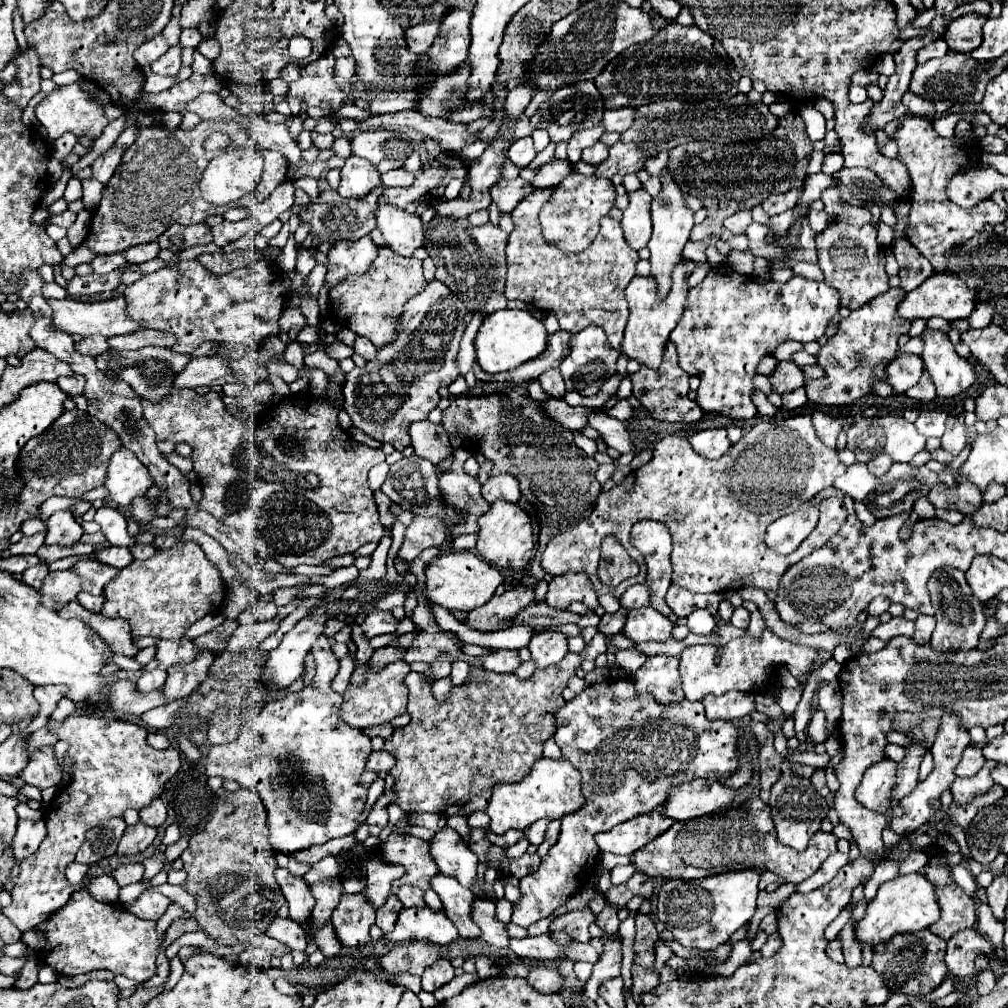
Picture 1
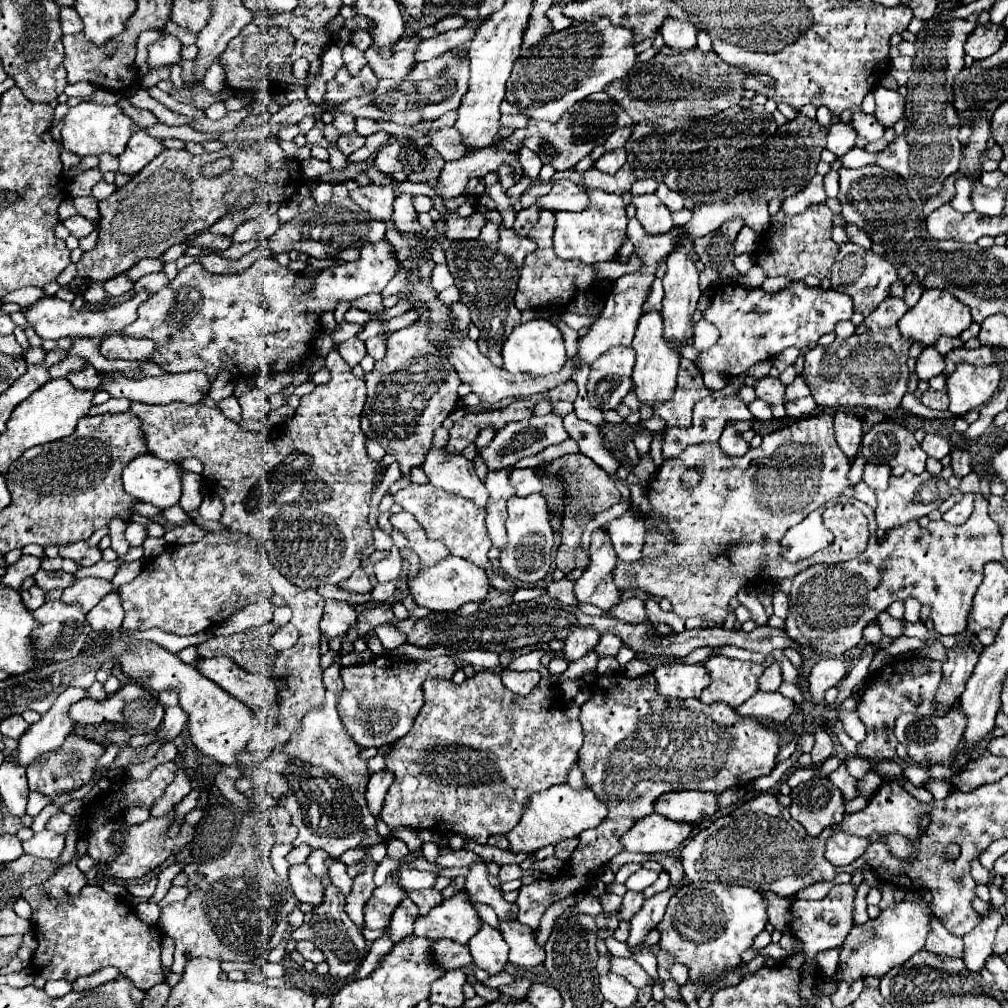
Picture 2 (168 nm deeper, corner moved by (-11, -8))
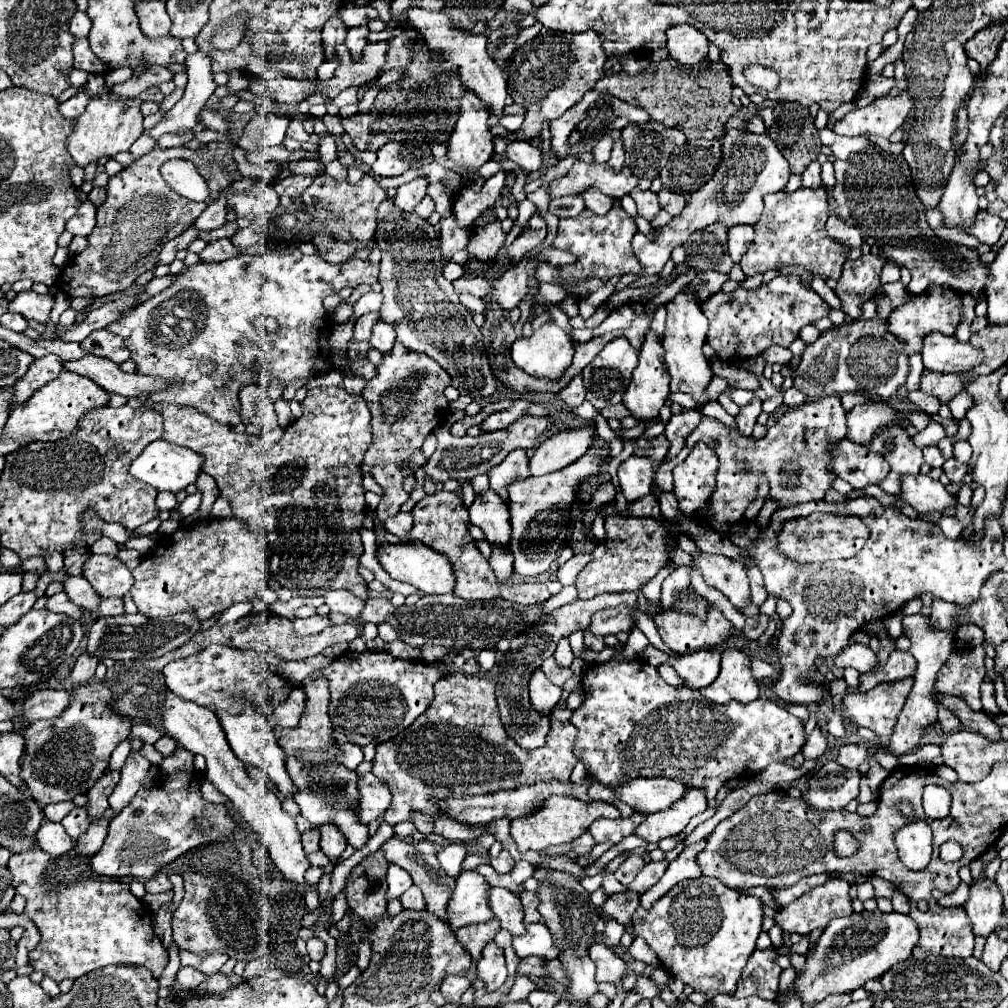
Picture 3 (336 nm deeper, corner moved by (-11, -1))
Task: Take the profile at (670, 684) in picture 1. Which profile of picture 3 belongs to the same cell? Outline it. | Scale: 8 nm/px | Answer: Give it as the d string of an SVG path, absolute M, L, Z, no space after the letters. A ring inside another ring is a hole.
M697 650L681 658L669 658L667 664L671 664L677 674L689 682L689 688L699 690L709 686L719 676L721 654L717 650Z

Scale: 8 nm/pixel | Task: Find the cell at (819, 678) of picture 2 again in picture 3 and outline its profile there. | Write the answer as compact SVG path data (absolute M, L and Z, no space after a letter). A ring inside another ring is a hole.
M849 644L839 656L835 656L835 670L843 670L847 666L857 668L859 672L871 672L879 664L877 654L865 644Z

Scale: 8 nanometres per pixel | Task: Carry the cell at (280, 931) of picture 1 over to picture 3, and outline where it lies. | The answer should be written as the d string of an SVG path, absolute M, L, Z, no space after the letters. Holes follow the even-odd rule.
M309 938L307 940L307 954L309 954L311 960L321 962L323 956L325 956L325 942L319 940L319 938Z

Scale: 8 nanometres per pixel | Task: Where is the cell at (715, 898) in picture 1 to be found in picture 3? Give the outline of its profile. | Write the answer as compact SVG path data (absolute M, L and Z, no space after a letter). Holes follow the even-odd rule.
M709 876L679 882L649 910L639 904L633 914L637 936L645 938L661 964L709 1000L717 994L735 994L741 972L761 934L761 920L759 898L727 888Z

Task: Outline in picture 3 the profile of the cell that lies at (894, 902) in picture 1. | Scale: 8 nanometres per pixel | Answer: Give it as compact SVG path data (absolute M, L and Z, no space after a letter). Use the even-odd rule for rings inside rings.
M875 910L833 918L815 948L805 956L805 966L797 972L791 992L809 1006L819 1004L829 994L849 994L861 988L867 980L881 978L893 964L907 960L917 940L917 924L905 914L883 914Z

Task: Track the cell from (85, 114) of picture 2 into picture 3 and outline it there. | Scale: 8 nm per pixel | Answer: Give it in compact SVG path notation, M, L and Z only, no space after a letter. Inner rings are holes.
M99 96L87 104L87 110L75 118L73 134L67 140L67 150L71 152L73 160L79 166L87 166L97 162L99 158L107 156L113 158L115 154L129 150L131 144L143 134L143 114L141 114L141 98L109 98Z

